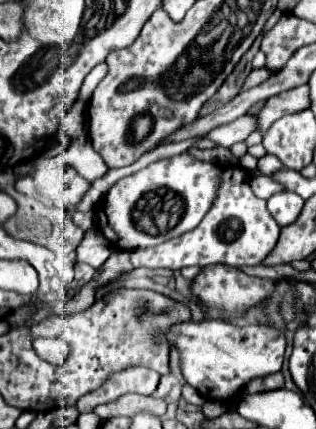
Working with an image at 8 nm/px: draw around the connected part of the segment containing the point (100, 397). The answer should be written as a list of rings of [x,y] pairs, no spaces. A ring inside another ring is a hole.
[[[129,368],[113,374],[99,390],[85,394],[83,398],[77,400],[79,412],[91,412],[95,406],[113,402],[123,394],[135,392],[135,394],[153,394],[159,384],[159,374],[149,370],[149,368]]]

